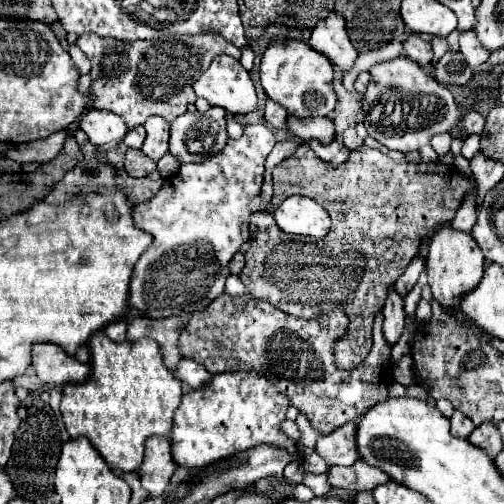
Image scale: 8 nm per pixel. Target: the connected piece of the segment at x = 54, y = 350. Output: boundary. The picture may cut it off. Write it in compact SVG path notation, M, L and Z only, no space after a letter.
M37 342L31 352L33 368L45 384L65 386L69 382L83 382L91 372L89 364L81 364L75 356L63 352L63 348L53 342Z

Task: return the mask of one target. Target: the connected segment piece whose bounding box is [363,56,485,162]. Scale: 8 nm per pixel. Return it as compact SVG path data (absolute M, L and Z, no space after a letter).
M397 56L387 62L373 64L369 68L371 80L363 94L363 112L365 124L371 128L369 134L375 134L377 142L383 138L383 146L399 152L421 150L421 162L437 162L439 156L431 148L431 138L437 132L451 132L455 126L463 126L467 134L481 134L485 118L477 112L459 118L459 108L453 102L451 92L437 84L435 78L427 76L419 64L407 56Z

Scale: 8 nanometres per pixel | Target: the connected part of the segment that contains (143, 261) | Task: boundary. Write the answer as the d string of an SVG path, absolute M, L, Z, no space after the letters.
M263 124L245 126L241 138L227 140L225 148L219 154L199 164L181 166L173 176L165 178L161 190L149 202L141 202L131 210L135 228L149 232L153 236L153 244L143 252L131 274L131 286L129 286L131 310L137 310L137 314L145 318L167 318L167 316L193 314L205 310L209 302L213 302L225 292L225 280L231 274L227 264L239 252L241 244L247 242L247 228L253 212L271 212L277 226L291 236L323 238L329 234L331 228L329 212L323 206L319 206L315 200L299 195L291 196L281 204L271 204L261 200L261 186L265 180L265 160L273 150L275 142L277 140L271 128Z

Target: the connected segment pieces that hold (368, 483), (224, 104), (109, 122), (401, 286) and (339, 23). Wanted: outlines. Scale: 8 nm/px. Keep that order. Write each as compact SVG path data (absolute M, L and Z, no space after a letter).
M359 460L357 464L353 464L349 468L341 468L341 466L329 468L329 482L335 488L367 492L367 490L377 488L379 484L385 484L387 480L389 480L389 476L383 470L369 466L363 460Z
M217 56L193 88L197 96L231 116L249 114L257 108L257 94L249 72L231 56Z
M91 108L87 114L83 114L79 128L89 136L91 144L95 146L101 146L107 142L119 142L129 132L123 118L115 116L113 112L97 110L97 108Z
M419 256L411 260L411 264L405 270L405 274L395 282L395 292L399 292L399 296L405 298L411 292L411 288L417 284L417 278L419 278L423 266L425 266L425 262Z
M335 10L313 28L307 44L327 56L331 64L339 66L343 72L349 70L357 60L357 50L353 48L345 30L345 18Z

